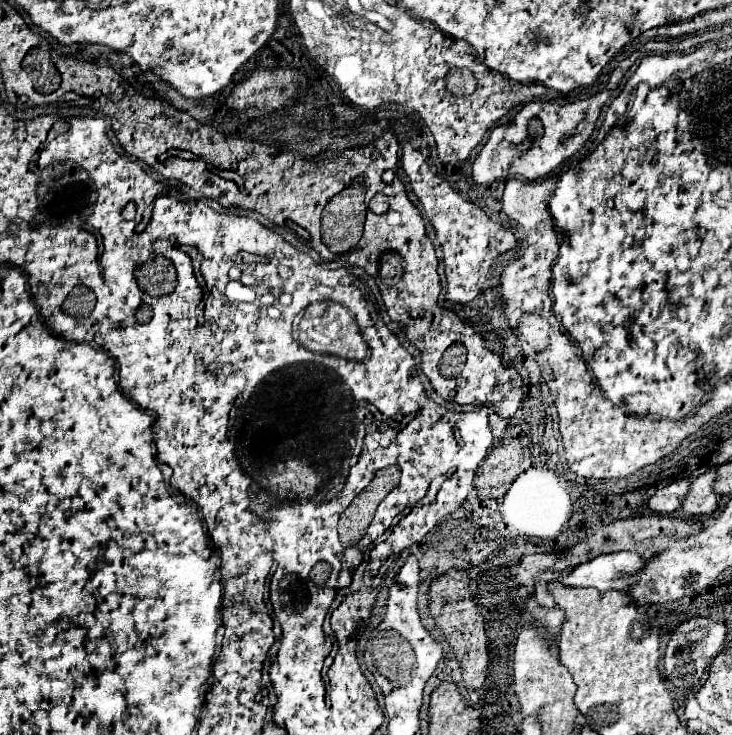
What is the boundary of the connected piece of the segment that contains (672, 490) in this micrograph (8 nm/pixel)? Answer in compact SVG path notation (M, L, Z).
M678 480L672 484L660 486L656 494L650 498L648 506L652 512L658 512L658 514L672 514L682 506L684 496L688 494L686 490L690 490L690 480Z

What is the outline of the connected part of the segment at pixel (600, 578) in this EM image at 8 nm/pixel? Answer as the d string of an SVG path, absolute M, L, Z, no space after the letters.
M616 552L602 554L592 562L584 562L576 566L570 574L562 576L560 582L566 586L592 586L600 592L620 590L628 592L634 586L636 572L644 566L644 558L636 552Z

